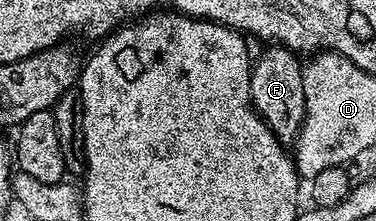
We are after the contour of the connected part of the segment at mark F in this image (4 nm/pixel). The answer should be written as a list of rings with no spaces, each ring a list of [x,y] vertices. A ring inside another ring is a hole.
[[[275,43],[264,47],[260,58],[252,61],[250,75],[250,95],[256,113],[270,127],[281,145],[288,147],[300,135],[300,128],[304,122],[304,92],[302,91],[302,61],[292,50],[284,45]]]

